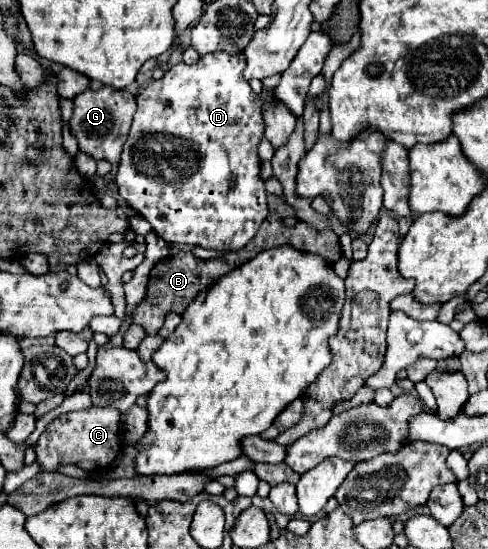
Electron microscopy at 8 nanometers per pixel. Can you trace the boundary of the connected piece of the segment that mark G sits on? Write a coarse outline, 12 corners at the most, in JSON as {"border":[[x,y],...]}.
{"border":[[87,89],[69,125],[79,149],[117,163],[137,109],[125,89]]}

